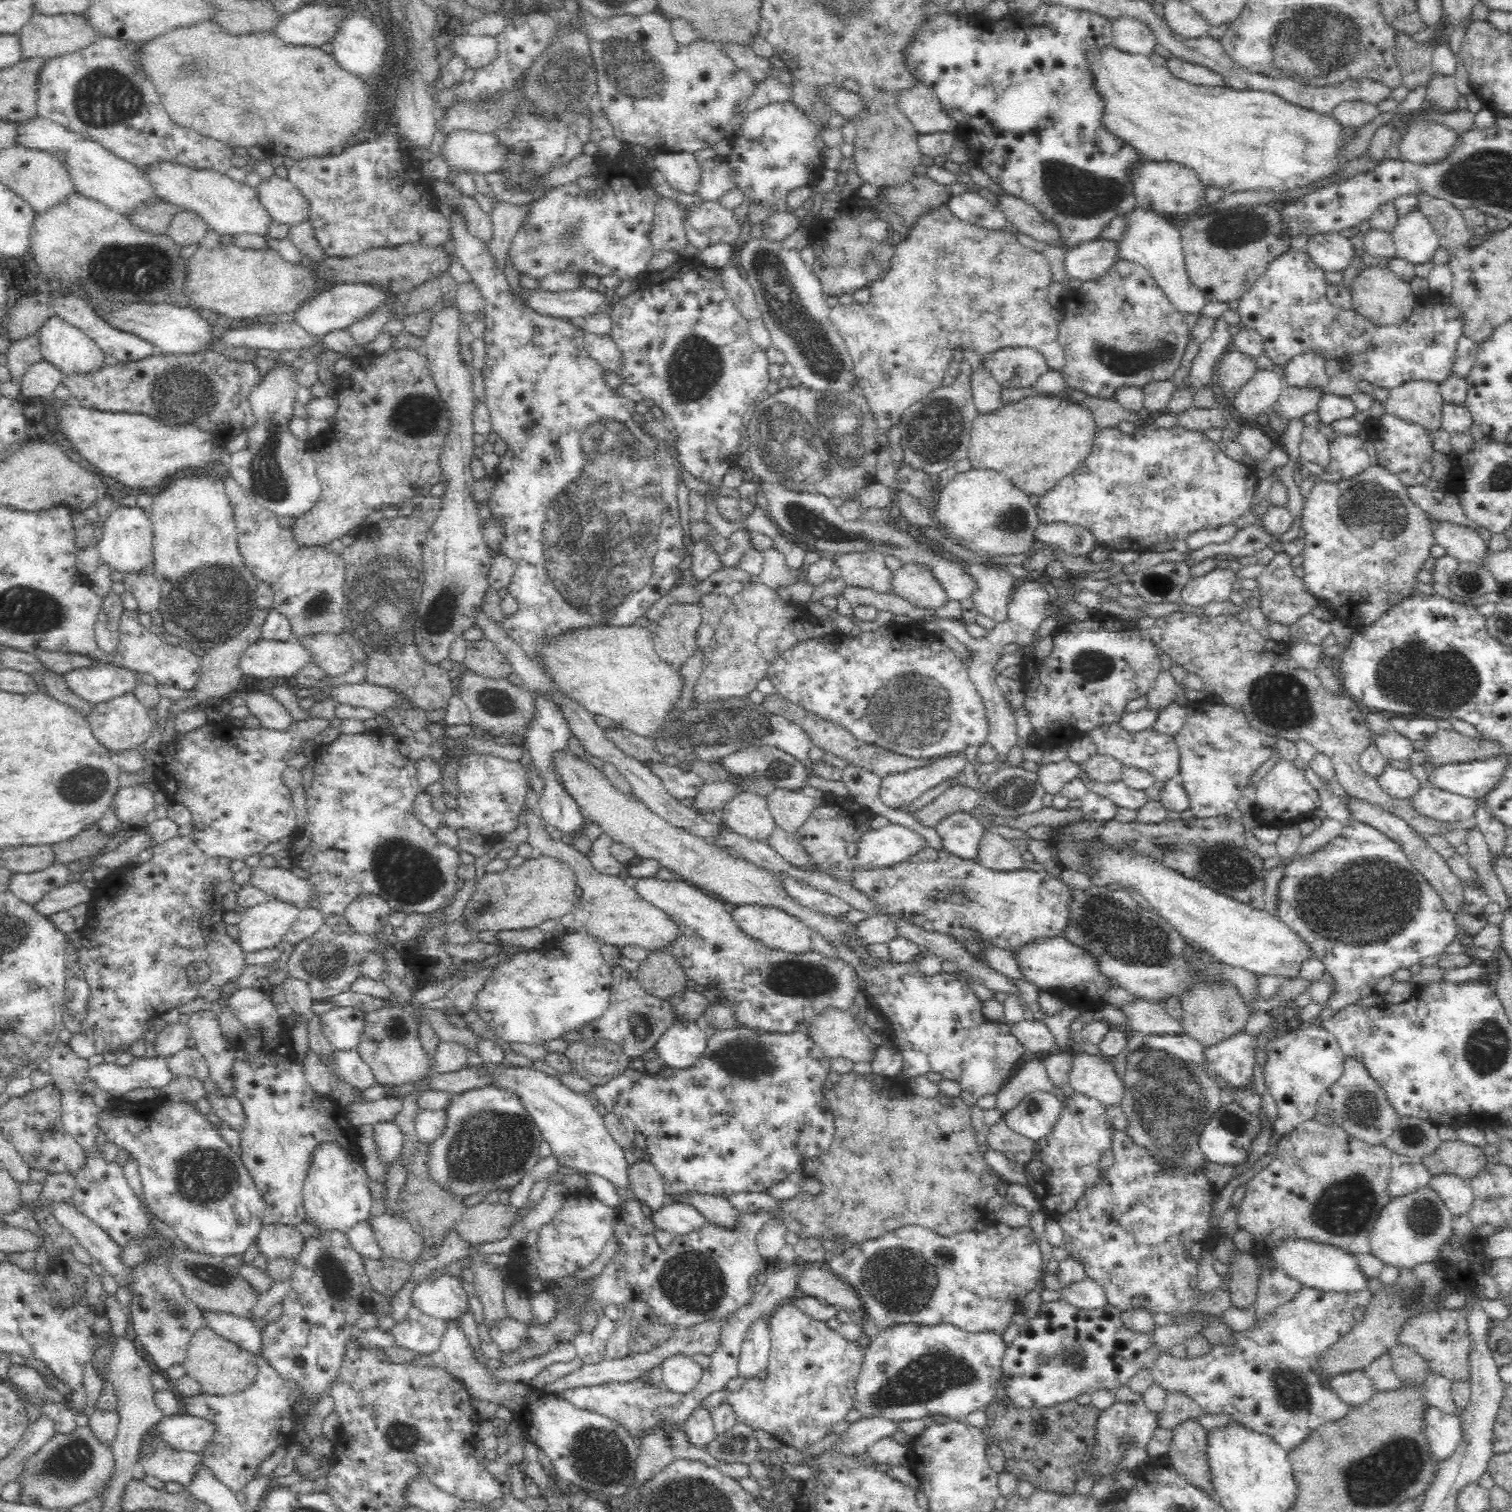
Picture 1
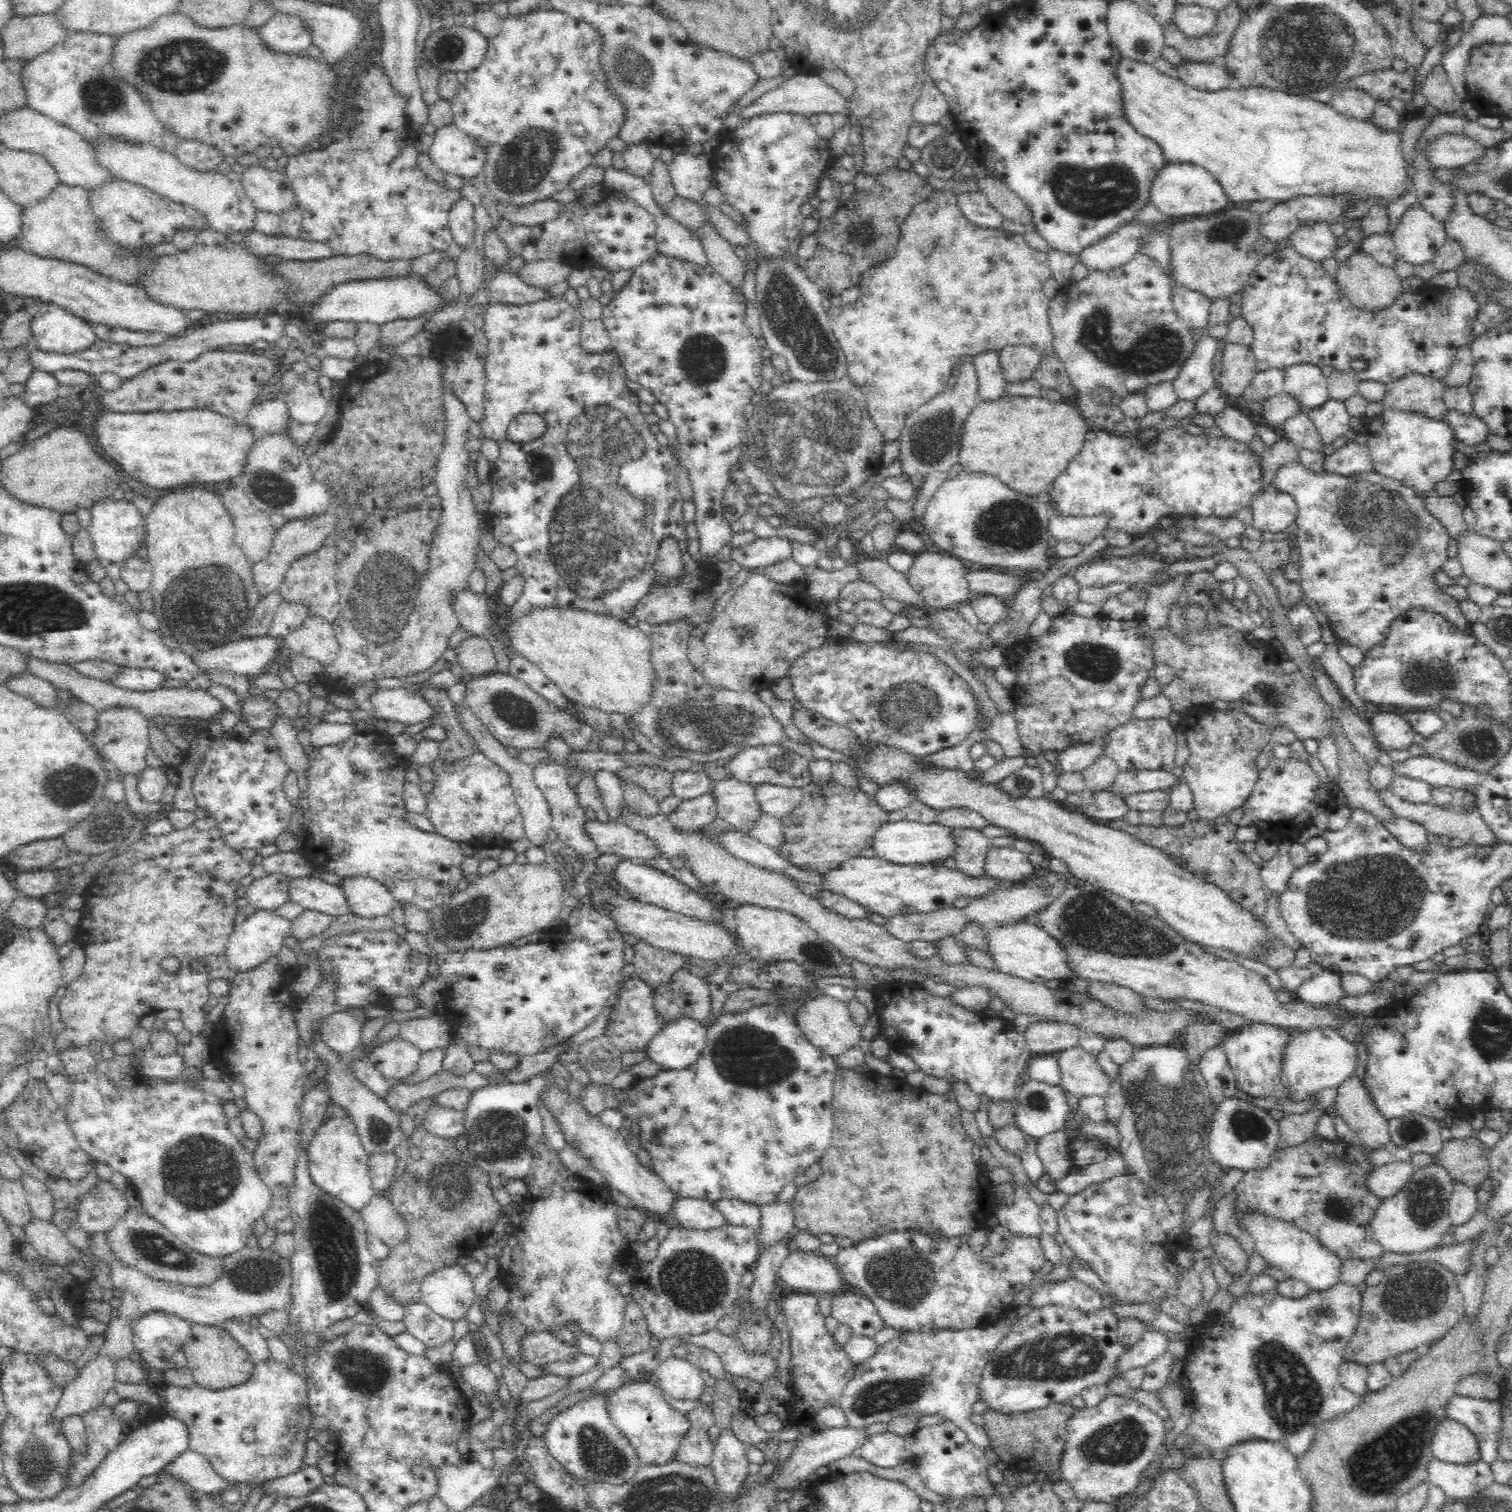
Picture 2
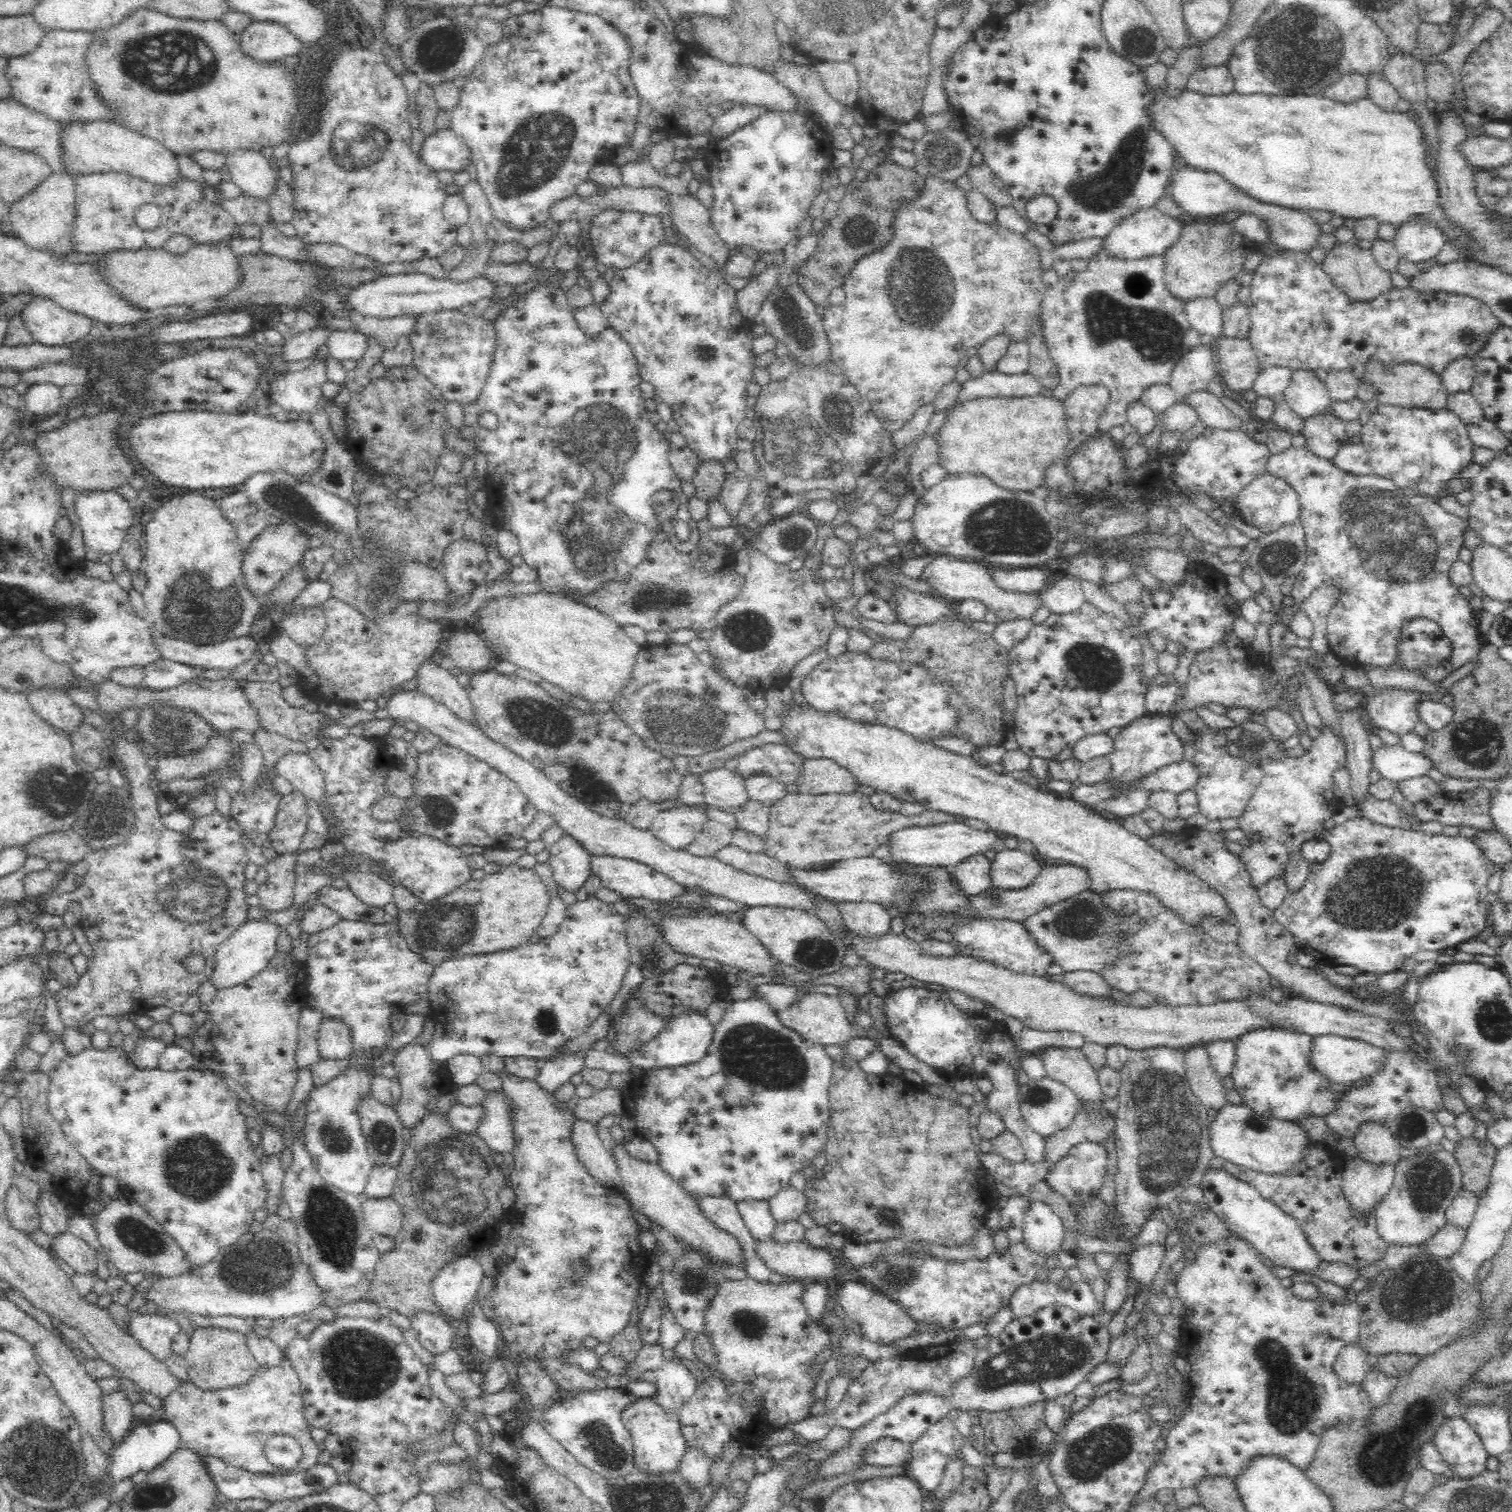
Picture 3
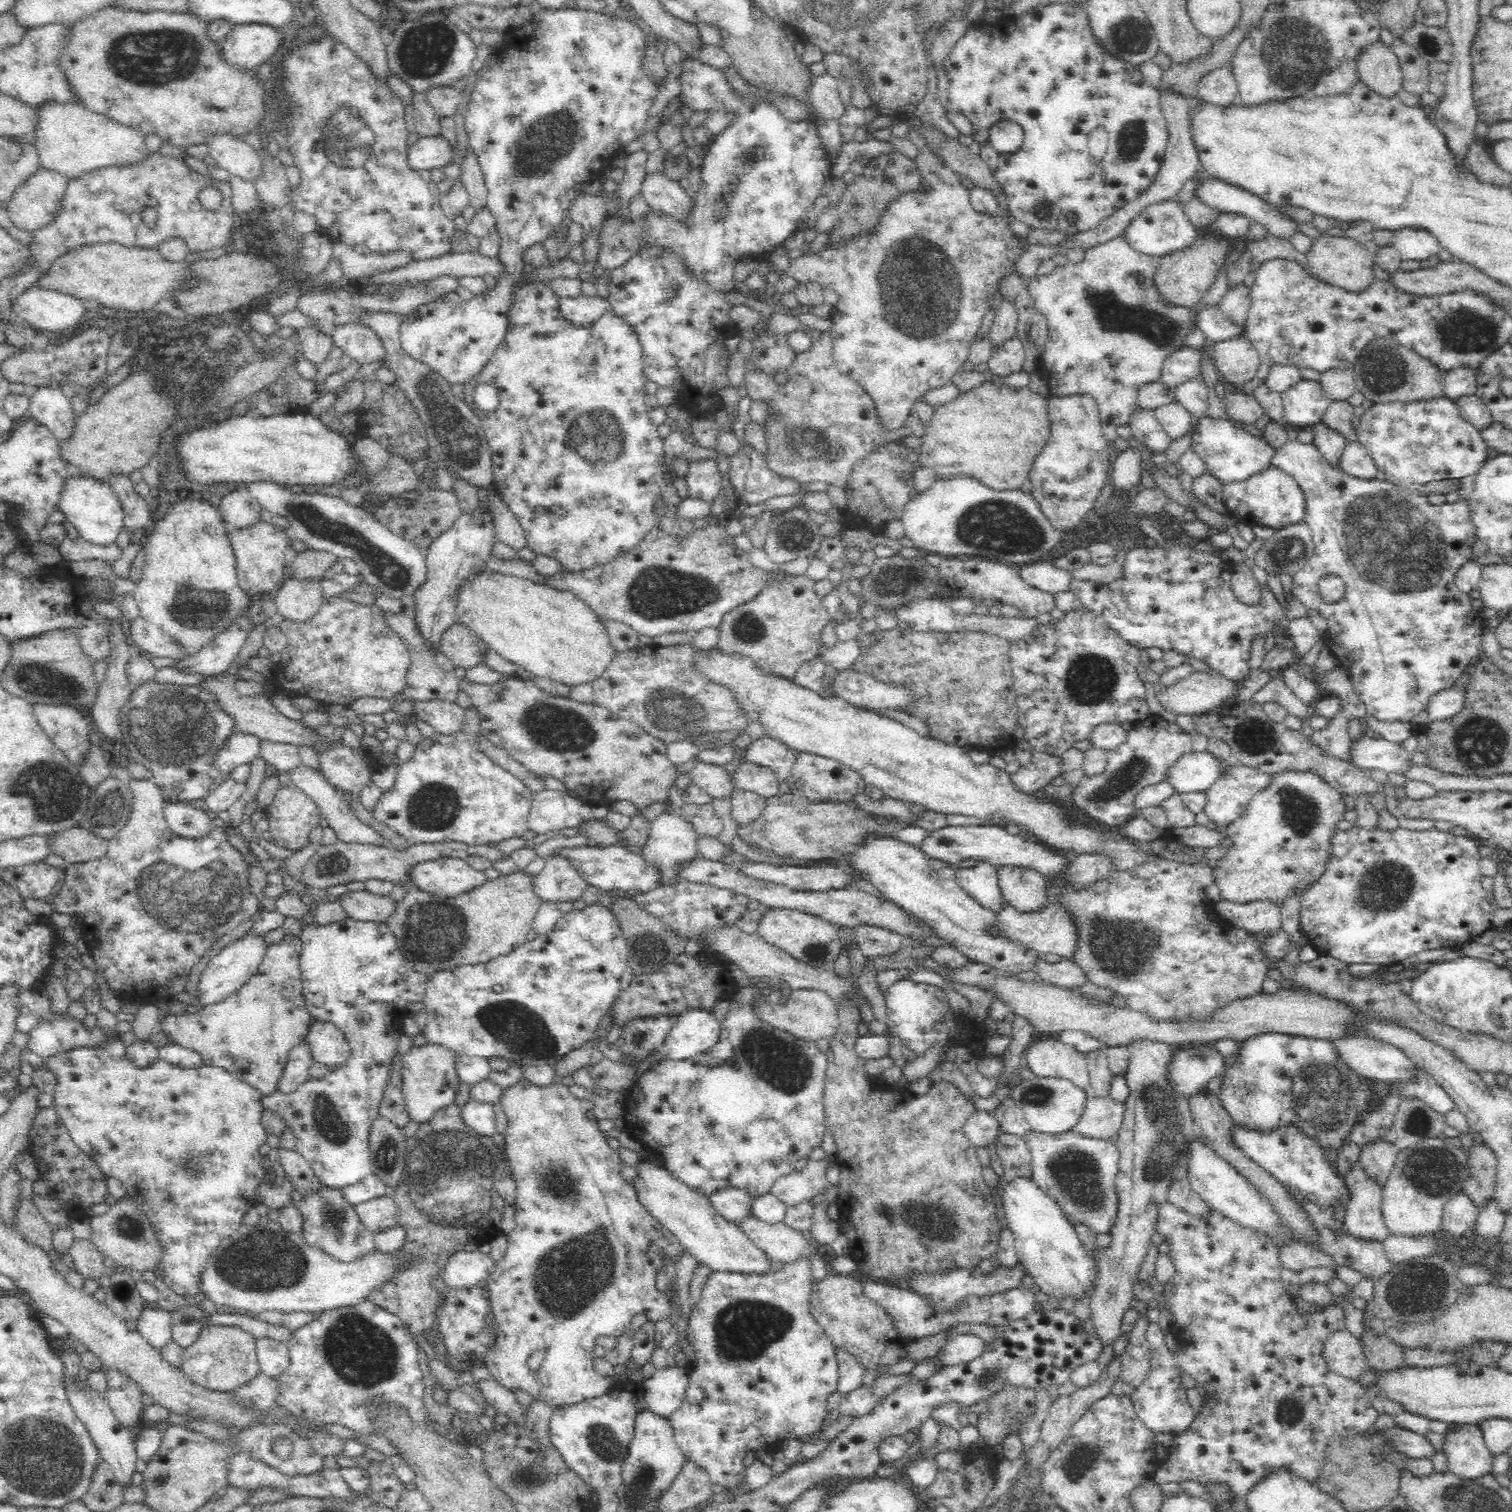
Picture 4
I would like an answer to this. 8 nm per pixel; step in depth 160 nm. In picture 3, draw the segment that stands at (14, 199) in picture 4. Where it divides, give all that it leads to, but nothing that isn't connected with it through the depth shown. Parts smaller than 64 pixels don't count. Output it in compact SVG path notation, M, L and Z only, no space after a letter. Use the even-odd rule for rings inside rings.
M51 171L30 192L10 205L5 227L10 234L21 238L30 248L70 254L75 252L69 242L70 223L75 206L73 177L62 171Z

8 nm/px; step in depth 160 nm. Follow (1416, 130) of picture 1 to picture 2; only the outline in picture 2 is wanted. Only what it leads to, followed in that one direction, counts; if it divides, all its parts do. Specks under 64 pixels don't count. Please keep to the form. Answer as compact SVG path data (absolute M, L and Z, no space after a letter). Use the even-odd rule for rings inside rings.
M1442 134L1436 137L1438 140L1434 140L1426 152L1436 168L1464 167L1482 160L1486 154L1487 146L1474 137L1461 134Z

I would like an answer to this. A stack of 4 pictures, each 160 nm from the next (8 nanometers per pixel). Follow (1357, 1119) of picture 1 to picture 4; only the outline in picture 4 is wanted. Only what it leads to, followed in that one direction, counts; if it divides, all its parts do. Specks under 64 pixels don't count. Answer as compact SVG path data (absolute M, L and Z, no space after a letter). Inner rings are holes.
M1384 1140L1361 1147L1359 1165L1371 1182L1383 1186L1390 1176L1397 1151Z

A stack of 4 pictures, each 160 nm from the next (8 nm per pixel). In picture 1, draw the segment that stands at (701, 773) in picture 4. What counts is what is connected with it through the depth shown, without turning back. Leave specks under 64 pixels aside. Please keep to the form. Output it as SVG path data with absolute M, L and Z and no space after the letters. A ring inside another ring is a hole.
M743 790L731 796L720 816L730 830L762 842L766 842L767 834L776 826L765 797Z

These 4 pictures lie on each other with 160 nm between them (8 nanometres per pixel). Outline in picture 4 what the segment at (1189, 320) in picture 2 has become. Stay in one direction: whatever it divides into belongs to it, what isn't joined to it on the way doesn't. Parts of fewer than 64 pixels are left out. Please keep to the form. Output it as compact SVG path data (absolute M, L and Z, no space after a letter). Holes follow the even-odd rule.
M1217 305L1202 308L1197 314L1195 327L1202 330L1209 344L1246 335L1245 325L1230 321L1218 310Z

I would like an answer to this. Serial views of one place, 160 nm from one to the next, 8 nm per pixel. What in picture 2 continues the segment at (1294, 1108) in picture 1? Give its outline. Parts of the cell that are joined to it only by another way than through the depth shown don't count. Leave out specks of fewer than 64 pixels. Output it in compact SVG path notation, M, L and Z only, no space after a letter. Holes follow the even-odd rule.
M1314 1028L1310 1032L1292 1034L1292 1042L1286 1048L1286 1060L1283 1068L1292 1087L1292 1102L1300 1102L1324 1088L1337 1089L1346 1080L1356 1077L1358 1070L1358 1050L1356 1043L1346 1039L1337 1031L1329 1028Z

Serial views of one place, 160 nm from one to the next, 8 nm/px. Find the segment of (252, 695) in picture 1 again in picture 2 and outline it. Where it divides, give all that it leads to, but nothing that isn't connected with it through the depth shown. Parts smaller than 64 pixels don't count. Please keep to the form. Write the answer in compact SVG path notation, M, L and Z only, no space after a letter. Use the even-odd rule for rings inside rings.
M282 716L274 725L274 729L270 732L278 741L277 747L286 768L296 776L309 774L309 755L306 755L304 747L297 741L297 733L290 727L287 718Z

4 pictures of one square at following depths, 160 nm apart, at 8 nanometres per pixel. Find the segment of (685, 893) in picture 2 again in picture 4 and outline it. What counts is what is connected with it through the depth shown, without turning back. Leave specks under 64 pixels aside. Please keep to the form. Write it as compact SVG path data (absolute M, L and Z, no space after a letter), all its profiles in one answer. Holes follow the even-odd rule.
M622 844L587 845L574 848L556 848L549 856L561 856L587 882L602 892L609 890L637 890L645 893L648 889L658 886L657 872L644 862L642 855L628 851Z

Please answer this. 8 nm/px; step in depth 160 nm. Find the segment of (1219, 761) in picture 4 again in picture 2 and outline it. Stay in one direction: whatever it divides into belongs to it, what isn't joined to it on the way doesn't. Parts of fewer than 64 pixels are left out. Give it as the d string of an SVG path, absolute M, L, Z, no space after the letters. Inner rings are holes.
M1126 770L1118 771L1105 790L1116 796L1133 796L1139 792L1176 788L1182 782L1183 778L1172 771Z

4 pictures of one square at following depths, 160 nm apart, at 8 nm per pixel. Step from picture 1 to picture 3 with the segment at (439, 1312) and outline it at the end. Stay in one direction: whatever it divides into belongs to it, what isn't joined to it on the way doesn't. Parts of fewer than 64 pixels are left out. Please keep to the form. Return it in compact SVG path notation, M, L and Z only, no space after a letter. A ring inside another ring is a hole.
M458 1256L442 1267L432 1282L434 1299L442 1307L440 1314L451 1317L457 1326L463 1325L466 1305L478 1292L483 1278L484 1270L472 1256Z

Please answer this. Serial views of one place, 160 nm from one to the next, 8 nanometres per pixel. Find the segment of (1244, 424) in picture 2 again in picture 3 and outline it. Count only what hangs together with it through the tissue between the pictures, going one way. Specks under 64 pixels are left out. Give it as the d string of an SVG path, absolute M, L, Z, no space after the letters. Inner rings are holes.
M1207 389L1189 392L1186 404L1191 406L1198 415L1199 420L1207 427L1216 428L1244 428L1244 423L1234 413L1227 409L1219 398Z

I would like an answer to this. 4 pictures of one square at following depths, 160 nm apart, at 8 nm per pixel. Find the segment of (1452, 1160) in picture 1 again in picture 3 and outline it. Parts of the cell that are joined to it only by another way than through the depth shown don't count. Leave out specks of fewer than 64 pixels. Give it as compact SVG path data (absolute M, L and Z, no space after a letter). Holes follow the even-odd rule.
M1464 1137L1455 1145L1454 1157L1458 1159L1462 1167L1462 1184L1463 1189L1475 1194L1477 1197L1482 1196L1490 1184L1491 1168L1493 1167L1495 1156L1499 1151L1488 1139L1481 1141L1476 1137Z

